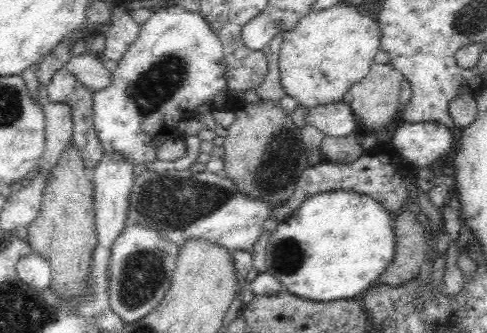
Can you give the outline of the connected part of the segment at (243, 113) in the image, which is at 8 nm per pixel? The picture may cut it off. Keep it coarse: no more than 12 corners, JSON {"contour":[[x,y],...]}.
{"contour":[[279,101],[231,107],[223,176],[281,205],[309,155]]}

